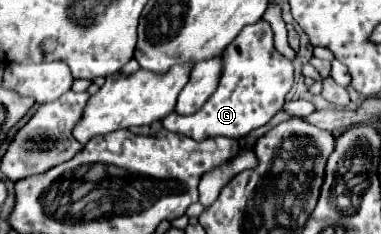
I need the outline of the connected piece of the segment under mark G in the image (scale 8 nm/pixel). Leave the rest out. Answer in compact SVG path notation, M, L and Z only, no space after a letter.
M258 20L252 26L244 26L242 32L222 52L222 72L216 92L204 102L204 106L192 116L168 116L162 126L170 132L204 140L212 136L244 138L250 130L270 122L274 114L282 110L284 96L292 88L294 68L292 62L276 52L272 42L270 24Z

